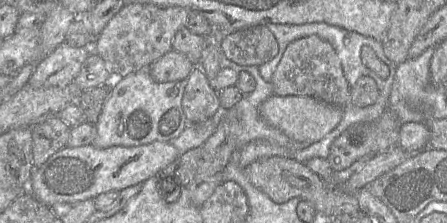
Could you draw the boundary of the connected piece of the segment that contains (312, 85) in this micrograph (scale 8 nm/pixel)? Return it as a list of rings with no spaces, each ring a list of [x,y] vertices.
[[[317,35],[303,37],[288,44],[271,83],[274,95],[312,97],[342,108],[349,102],[357,107],[366,107],[374,104],[379,96],[378,86],[369,76],[359,78],[350,89],[336,51],[329,42]]]

